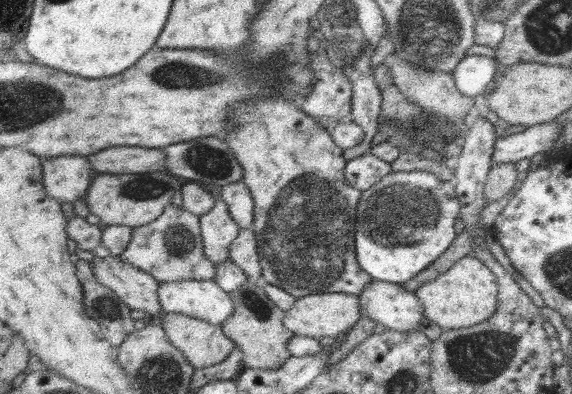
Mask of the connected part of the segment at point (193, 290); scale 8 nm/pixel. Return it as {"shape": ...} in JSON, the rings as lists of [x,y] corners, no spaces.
{"shape":[[[214,280],[159,282],[159,304],[165,313],[179,313],[221,326],[233,312],[233,301]]]}

